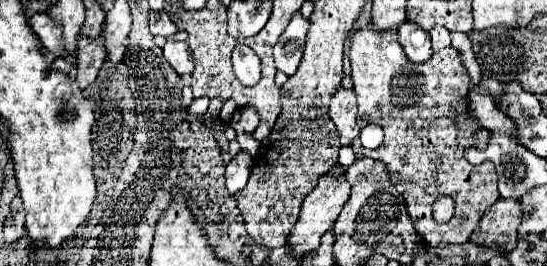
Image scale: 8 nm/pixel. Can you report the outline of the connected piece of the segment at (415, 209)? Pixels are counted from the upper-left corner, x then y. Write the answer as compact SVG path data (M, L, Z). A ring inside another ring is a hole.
M368 23L352 35L348 57L350 57L350 69L352 69L350 75L354 81L354 91L358 95L358 119L362 121L362 127L366 127L368 123L374 123L384 129L384 141L378 149L364 149L360 139L354 139L352 141L354 153L358 157L360 155L372 157L386 163L390 181L396 187L396 191L402 193L410 219L414 223L414 229L423 238L424 243L432 247L466 243L474 227L480 223L480 217L484 215L484 211L488 211L488 205L500 199L500 193L498 193L496 169L492 161L484 161L482 165L472 165L464 159L464 149L488 147L488 131L480 127L476 119L470 117L468 99L466 99L470 77L464 65L460 63L460 55L452 47L448 47L444 51L438 51L438 55L430 57L426 63L412 63L406 59L398 43L398 29L376 31L374 25ZM440 195L448 195L456 201L456 213L446 225L438 225L430 213L432 203Z

